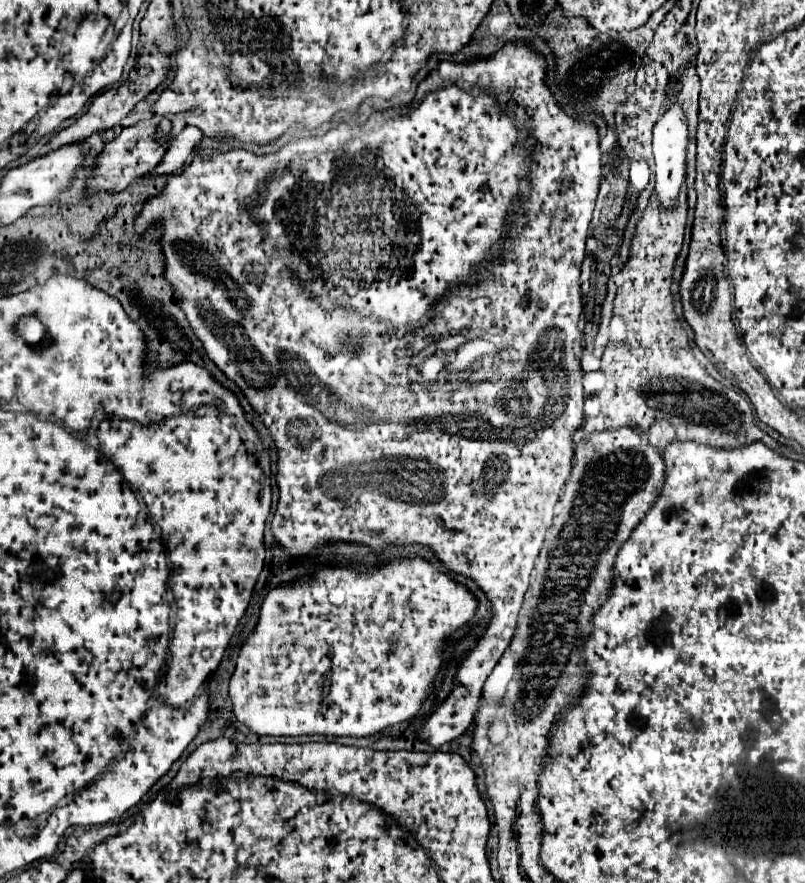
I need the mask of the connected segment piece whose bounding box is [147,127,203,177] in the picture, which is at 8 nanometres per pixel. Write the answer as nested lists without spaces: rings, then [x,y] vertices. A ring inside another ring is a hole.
[[[185,127],[179,133],[179,137],[175,137],[175,143],[169,145],[163,161],[159,161],[159,165],[147,177],[171,175],[171,173],[183,169],[189,163],[195,149],[201,147],[201,139],[203,139],[203,133],[197,127]]]

